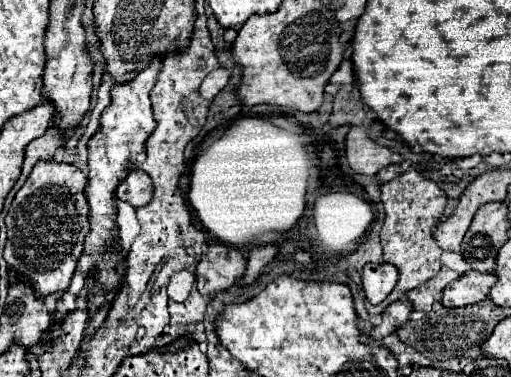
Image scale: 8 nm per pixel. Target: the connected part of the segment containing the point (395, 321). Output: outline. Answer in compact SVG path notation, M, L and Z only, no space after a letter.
M397 300L397 302L389 304L387 310L383 312L383 322L373 328L371 338L379 340L379 338L389 336L391 332L395 332L397 328L401 328L403 324L409 322L411 312L413 312L413 306L411 306L409 300Z

